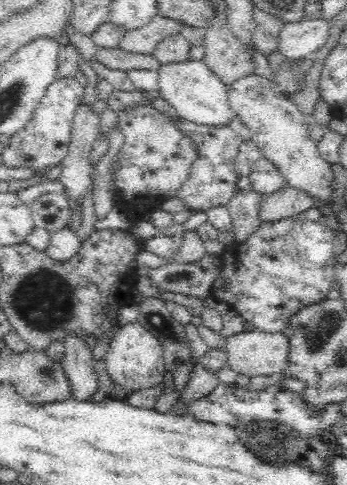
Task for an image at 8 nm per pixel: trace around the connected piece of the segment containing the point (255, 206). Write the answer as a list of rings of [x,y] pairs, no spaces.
[[[255,190],[235,191],[235,195],[228,201],[227,206],[232,219],[234,232],[233,242],[245,241],[253,231],[257,231],[263,222],[259,219],[259,203],[262,194]]]

